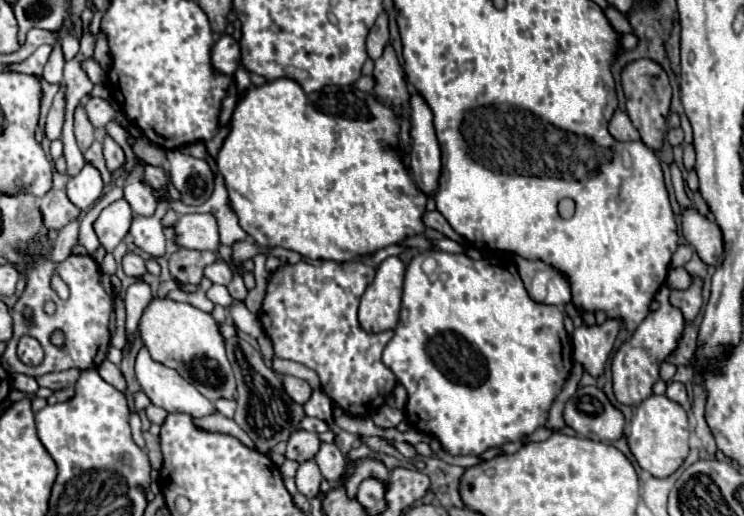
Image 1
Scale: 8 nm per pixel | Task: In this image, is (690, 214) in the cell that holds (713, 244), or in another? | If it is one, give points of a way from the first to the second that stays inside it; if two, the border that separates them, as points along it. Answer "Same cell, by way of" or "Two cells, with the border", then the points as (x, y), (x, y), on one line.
Same cell, by way of (694, 234)

